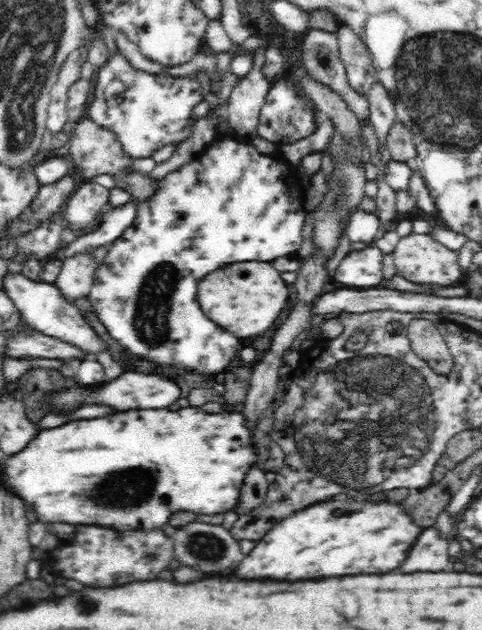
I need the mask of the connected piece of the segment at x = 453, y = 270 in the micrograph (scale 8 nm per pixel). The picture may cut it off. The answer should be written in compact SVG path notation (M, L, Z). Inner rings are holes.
M411 234L399 239L391 253L398 276L405 277L414 284L430 284L431 286L450 286L461 279L462 268L458 264L458 252L445 247L430 234Z

